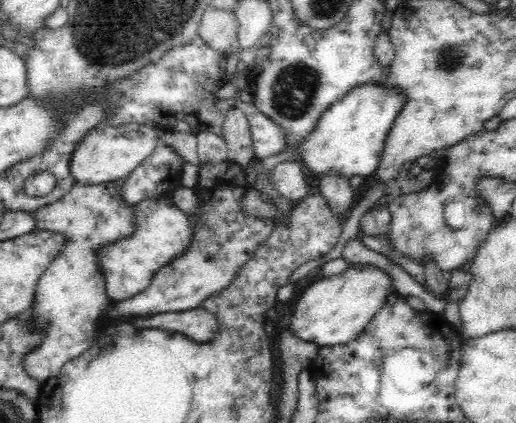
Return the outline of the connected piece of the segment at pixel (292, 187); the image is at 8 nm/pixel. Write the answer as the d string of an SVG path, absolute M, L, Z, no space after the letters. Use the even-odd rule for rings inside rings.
M295 161L277 163L271 170L271 182L275 190L291 203L301 201L302 197L313 190L310 177L303 164Z

